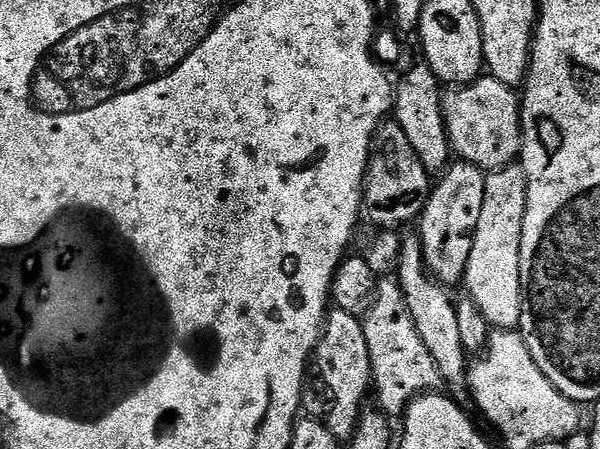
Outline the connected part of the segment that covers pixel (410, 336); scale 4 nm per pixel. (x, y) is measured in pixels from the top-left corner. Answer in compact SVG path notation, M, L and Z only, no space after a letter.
M395 278L379 280L377 303L364 317L363 327L369 356L372 357L373 386L379 391L379 408L389 418L401 418L411 400L439 386L440 376L420 333L416 332L406 298Z

